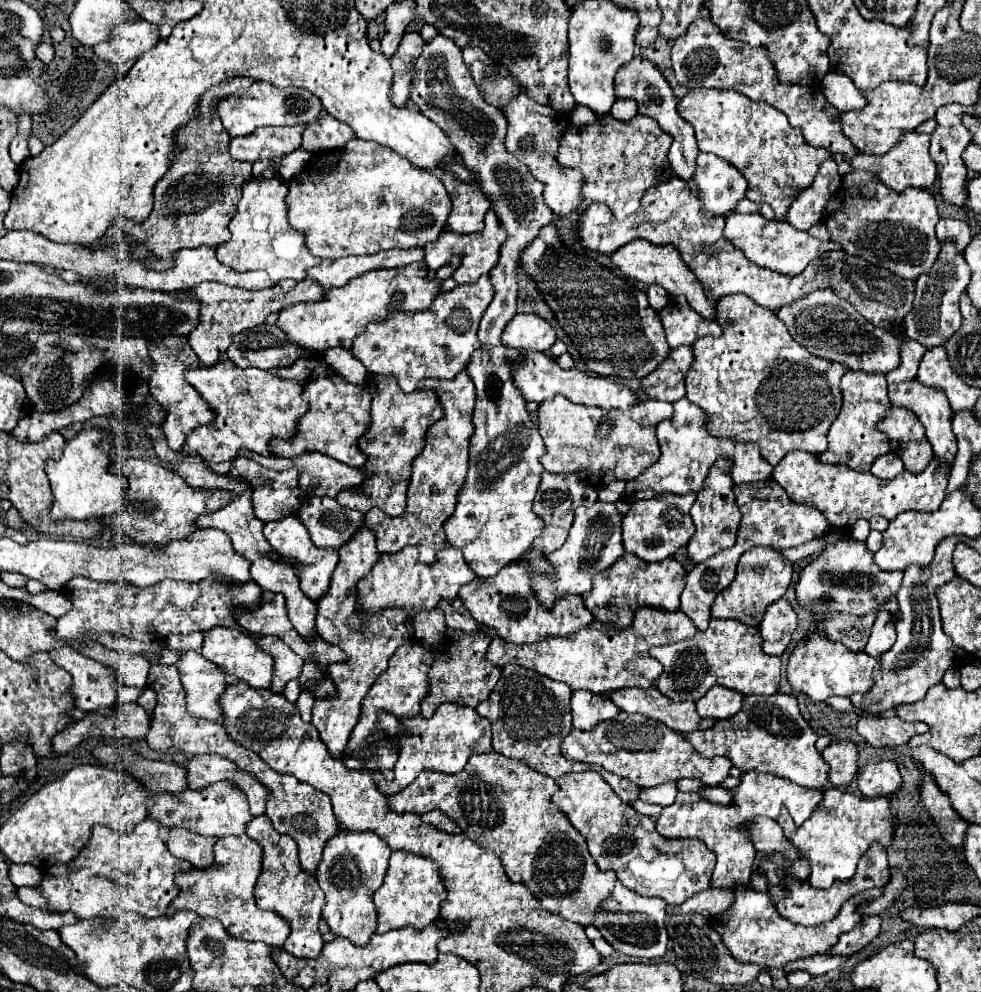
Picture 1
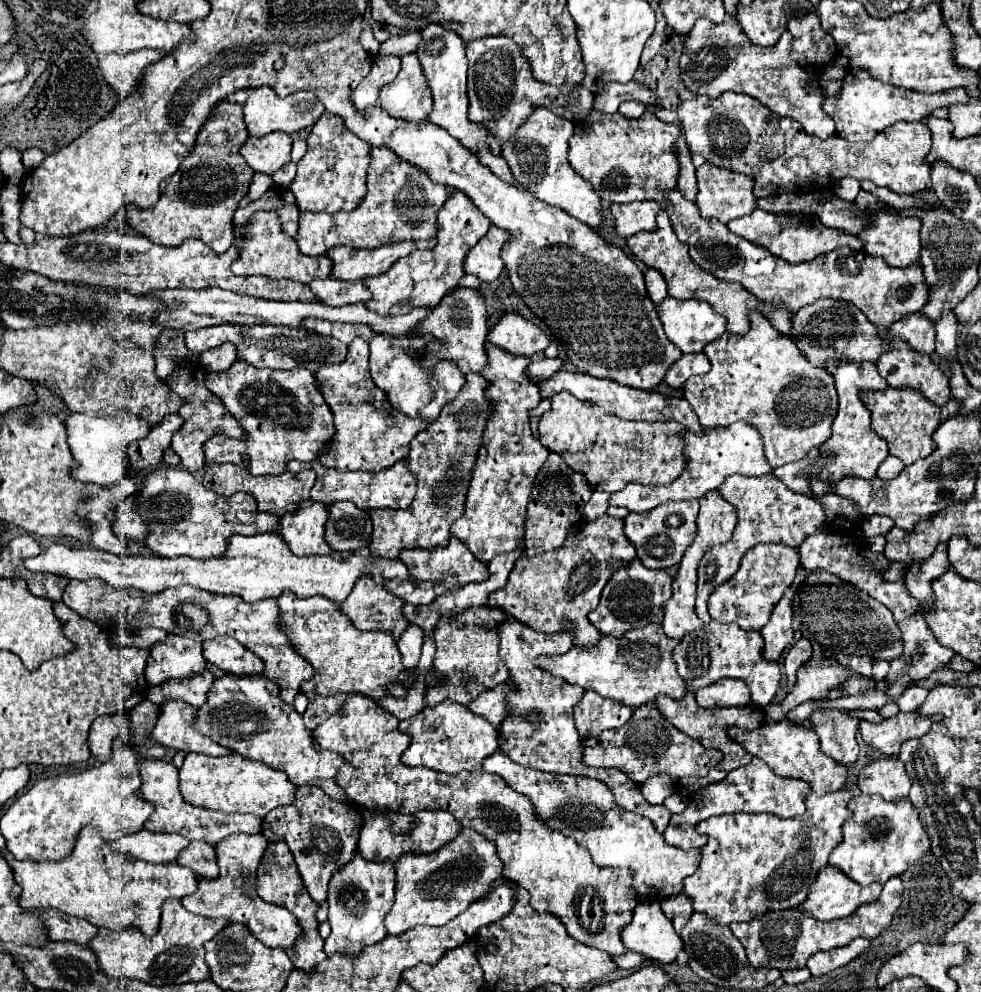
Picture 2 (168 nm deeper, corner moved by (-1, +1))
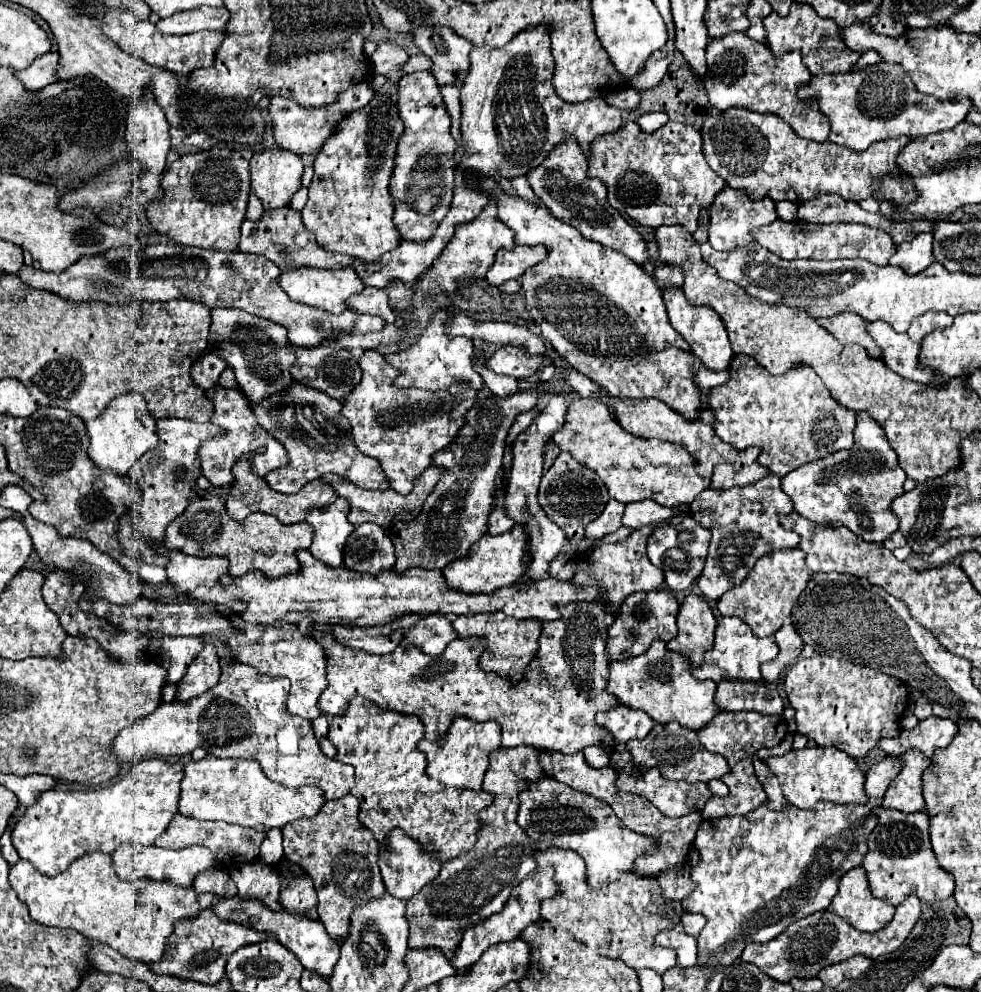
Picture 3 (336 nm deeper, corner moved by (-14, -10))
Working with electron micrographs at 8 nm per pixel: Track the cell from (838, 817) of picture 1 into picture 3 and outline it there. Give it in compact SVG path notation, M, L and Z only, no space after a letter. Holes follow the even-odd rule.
M879 806L873 810L873 814L877 816L877 826L869 834L869 850L861 862L873 896L893 906L899 906L909 894L915 894L921 902L933 902L951 896L955 884L951 874L939 866L937 856L931 850L927 812L903 814Z

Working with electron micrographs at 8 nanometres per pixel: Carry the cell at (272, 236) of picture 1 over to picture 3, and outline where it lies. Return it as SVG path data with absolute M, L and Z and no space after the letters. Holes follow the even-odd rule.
M301 266L301 268L293 268L293 270L281 270L281 274L277 276L279 286L287 292L287 296L295 302L303 302L307 306L315 306L333 314L341 314L343 310L347 310L345 300L351 294L359 294L365 286L359 280L359 276L355 274L355 270L351 268L339 268L339 270L325 270L325 268L311 268L311 266Z

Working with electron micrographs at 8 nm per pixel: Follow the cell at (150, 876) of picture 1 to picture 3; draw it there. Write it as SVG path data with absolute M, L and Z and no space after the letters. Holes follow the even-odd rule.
M105 852L85 854L63 874L53 878L43 876L31 862L19 860L9 870L9 882L19 900L27 904L35 922L73 928L89 940L99 940L113 950L143 962L159 962L163 958L175 920L195 918L215 900L215 894L197 894L193 888L181 888L163 880L121 880L113 870L111 854Z

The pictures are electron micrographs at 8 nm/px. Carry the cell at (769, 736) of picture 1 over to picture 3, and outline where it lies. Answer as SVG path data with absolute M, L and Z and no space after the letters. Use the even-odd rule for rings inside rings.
M839 748L791 750L785 756L767 758L765 764L779 778L785 798L797 808L811 808L819 800L827 800L835 804L865 804L867 802L865 776L861 774L857 762L845 752L841 752Z

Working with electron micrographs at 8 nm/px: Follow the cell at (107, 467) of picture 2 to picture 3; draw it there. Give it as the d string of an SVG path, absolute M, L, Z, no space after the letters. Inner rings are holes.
M127 392L115 398L101 416L87 422L87 436L89 436L89 458L101 470L111 470L119 476L129 476L137 458L141 458L147 450L159 444L157 436L157 422L149 414L143 396L139 392Z

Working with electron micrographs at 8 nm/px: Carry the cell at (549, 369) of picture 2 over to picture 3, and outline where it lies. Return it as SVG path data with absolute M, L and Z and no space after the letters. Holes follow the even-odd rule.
M539 382L531 390L519 390L511 396L495 396L487 394L487 388L481 388L479 402L465 414L465 426L459 430L451 446L447 450L439 450L433 456L433 466L441 468L441 480L427 496L423 510L411 522L399 522L391 530L391 538L395 544L397 562L393 566L395 572L403 572L413 566L423 568L445 568L449 562L467 556L467 550L473 542L477 542L487 528L487 514L493 506L493 488L495 476L501 470L505 440L515 416L533 408L541 396L549 392L549 382Z

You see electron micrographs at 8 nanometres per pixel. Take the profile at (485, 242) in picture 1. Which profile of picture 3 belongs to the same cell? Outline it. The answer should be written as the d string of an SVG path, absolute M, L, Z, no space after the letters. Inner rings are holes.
M515 246L511 250L499 250L491 270L487 272L487 282L491 286L499 286L507 280L515 280L545 256L547 250L543 246Z

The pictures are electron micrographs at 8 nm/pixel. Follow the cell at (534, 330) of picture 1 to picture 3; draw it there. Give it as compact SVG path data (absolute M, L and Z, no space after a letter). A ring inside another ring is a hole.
M511 344L501 346L489 360L487 366L497 372L497 374L507 374L513 378L529 378L533 374L539 372L539 368L543 366L545 356L543 354L535 354L531 356L527 352L527 348L519 350Z

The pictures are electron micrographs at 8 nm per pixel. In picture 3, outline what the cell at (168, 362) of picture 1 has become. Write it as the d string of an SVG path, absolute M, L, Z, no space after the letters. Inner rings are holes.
M211 388L205 392L205 396L213 402L215 408L215 420L223 426L223 434L217 434L209 440L205 440L199 450L197 458L201 460L201 470L203 476L213 484L213 486L229 486L233 482L231 468L233 464L243 456L251 454L253 456L253 470L263 478L267 472L277 470L287 464L287 454L283 452L283 446L271 438L257 422L255 416L251 414L251 408L247 408L247 400L243 398L241 390L227 390L227 388Z

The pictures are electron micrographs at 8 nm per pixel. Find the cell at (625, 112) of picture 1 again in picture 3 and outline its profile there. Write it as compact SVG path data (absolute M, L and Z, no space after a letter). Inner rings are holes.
M649 112L649 114L643 114L643 116L637 120L637 124L639 124L645 132L655 132L655 130L659 130L667 120L669 120L669 118L667 118L665 112Z

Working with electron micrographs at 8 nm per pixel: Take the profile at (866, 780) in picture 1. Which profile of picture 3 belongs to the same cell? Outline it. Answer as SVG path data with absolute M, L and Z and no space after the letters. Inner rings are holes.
M907 750L901 754L901 764L901 772L891 780L885 792L883 808L899 810L905 814L921 812L925 808L921 794L921 774L931 762L927 756L923 762L923 754L919 754L917 750Z

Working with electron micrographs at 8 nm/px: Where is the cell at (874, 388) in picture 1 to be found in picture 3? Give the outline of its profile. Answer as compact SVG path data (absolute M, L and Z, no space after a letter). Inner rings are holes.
M857 412L853 448L789 472L781 478L781 488L793 500L795 510L801 516L823 526L839 522L867 542L883 542L897 530L897 518L889 512L889 504L891 498L903 494L903 482L905 472L899 468L881 426L873 422L867 412Z

